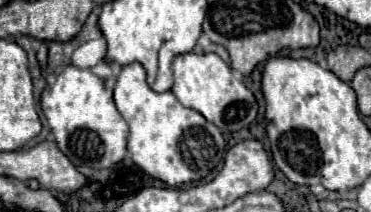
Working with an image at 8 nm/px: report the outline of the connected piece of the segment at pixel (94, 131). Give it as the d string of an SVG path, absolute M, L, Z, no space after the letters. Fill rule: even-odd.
M102 59L94 67L72 67L66 65L56 81L42 91L40 107L54 133L58 149L76 165L90 169L106 169L120 163L126 155L128 125L114 105L113 89L120 71L116 73L116 62Z

